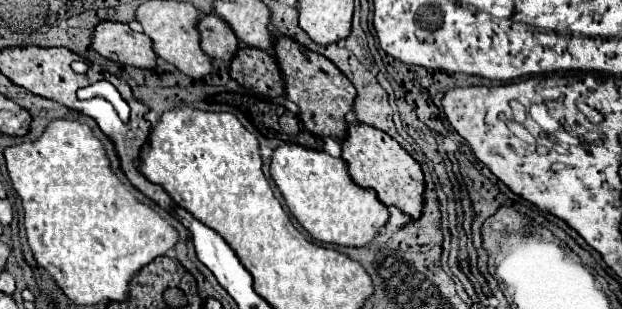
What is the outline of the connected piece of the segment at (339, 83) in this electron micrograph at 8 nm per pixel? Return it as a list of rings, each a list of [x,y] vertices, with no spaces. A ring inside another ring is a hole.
[[[281,36],[275,44],[275,58],[279,62],[279,68],[285,78],[285,92],[291,102],[295,102],[301,110],[303,126],[315,134],[315,136],[331,136],[335,140],[343,140],[347,136],[347,112],[353,110],[353,102],[357,96],[355,86],[343,76],[343,72],[323,58],[321,54],[315,54],[303,46],[299,46],[295,40]]]

